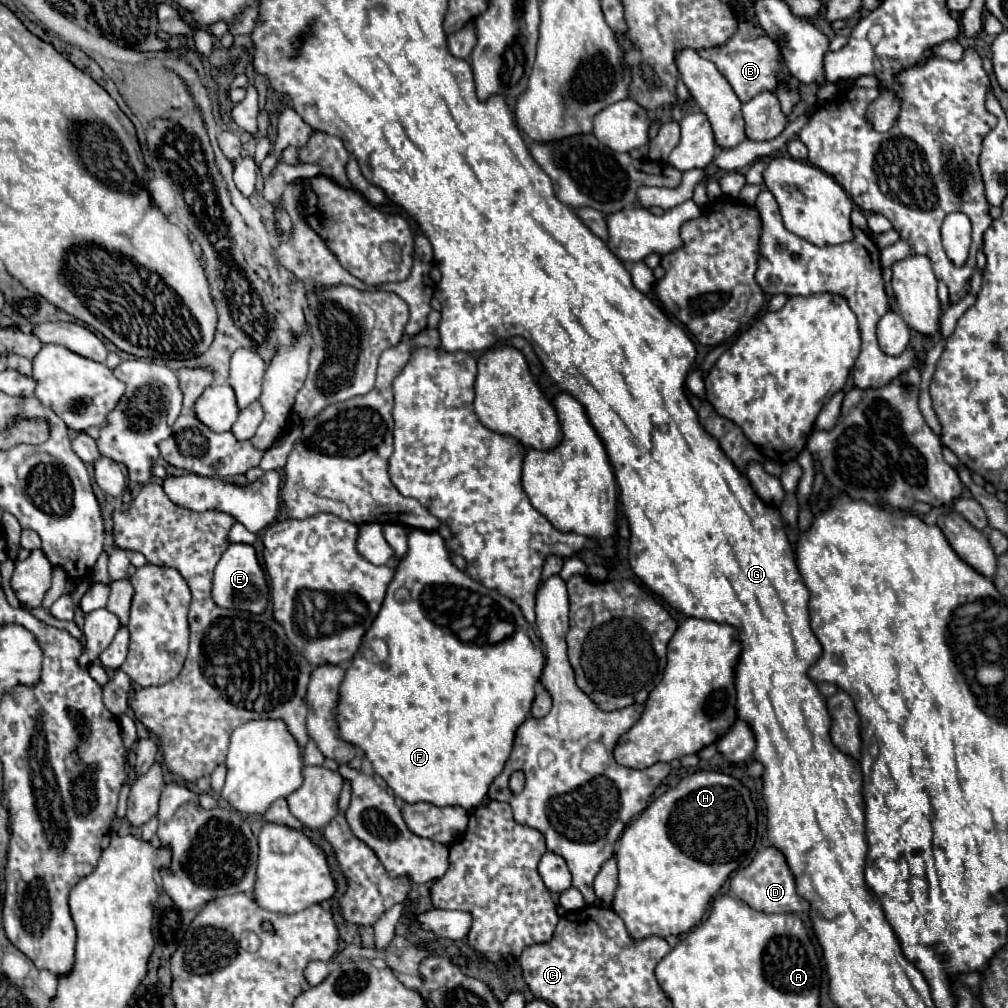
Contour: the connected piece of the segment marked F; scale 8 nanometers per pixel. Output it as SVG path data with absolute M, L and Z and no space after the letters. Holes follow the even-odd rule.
M412 529L410 537L408 537L408 551L402 559L398 559L398 567L394 573L392 583L388 585L388 593L386 599L382 603L382 609L378 613L378 617L374 619L372 627L368 629L368 633L364 635L365 641L371 639L382 639L386 641L390 655L386 659L386 663L376 665L366 661L360 653L354 655L352 665L346 671L346 677L342 681L340 687L340 695L342 699L338 701L338 727L340 727L340 735L342 739L346 739L348 743L354 743L356 747L360 747L366 757L370 759L374 771L388 783L388 787L394 791L396 797L404 799L406 803L418 803L418 801L426 801L426 803L434 803L436 807L450 807L450 805L458 805L464 807L466 811L472 811L474 807L478 807L486 793L488 787L492 785L492 781L502 773L506 759L510 757L510 751L514 747L514 735L516 729L524 723L524 719L530 715L530 707L534 701L534 693L536 693L536 683L542 677L544 671L544 653L542 653L542 645L538 643L538 651L532 643L530 635L530 625L524 619L520 607L516 603L512 603L508 597L500 595L498 591L492 591L488 587L484 587L482 583L470 579L464 571L456 569L450 561L448 549L444 545L444 539L440 537L438 531L422 531L422 529ZM400 587L408 587L412 593L412 601L410 603L396 603L394 601L394 591ZM496 623L510 623L516 629L516 635L508 635L502 639L492 639L490 629Z

